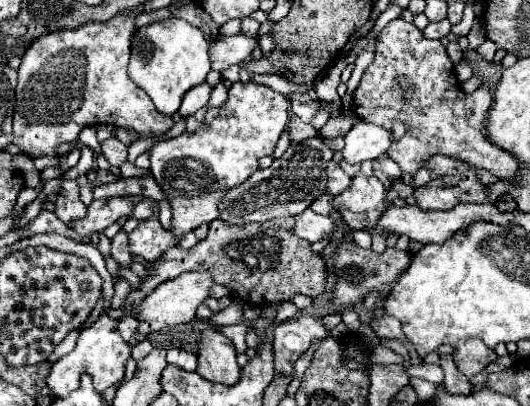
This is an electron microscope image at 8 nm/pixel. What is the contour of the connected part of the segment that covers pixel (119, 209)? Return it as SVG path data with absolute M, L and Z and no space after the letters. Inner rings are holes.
M112 197L112 199L92 201L86 217L72 221L70 227L76 229L76 233L80 235L90 235L94 231L102 233L106 227L120 221L122 217L130 217L132 209L134 209L134 203L130 197Z

